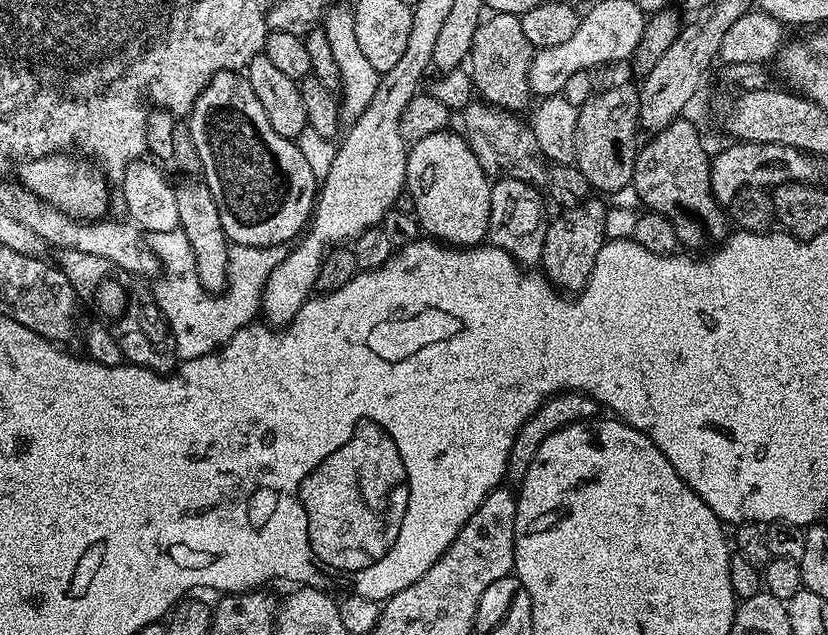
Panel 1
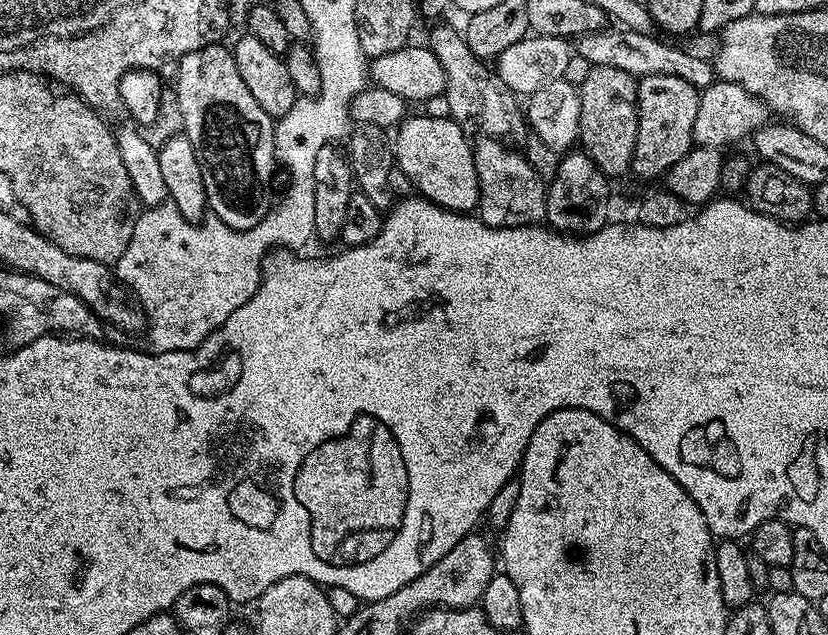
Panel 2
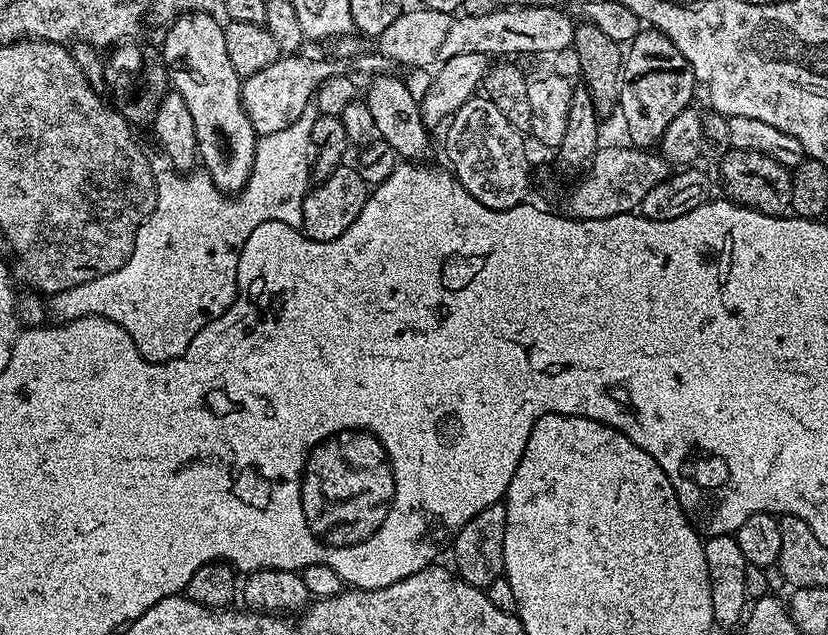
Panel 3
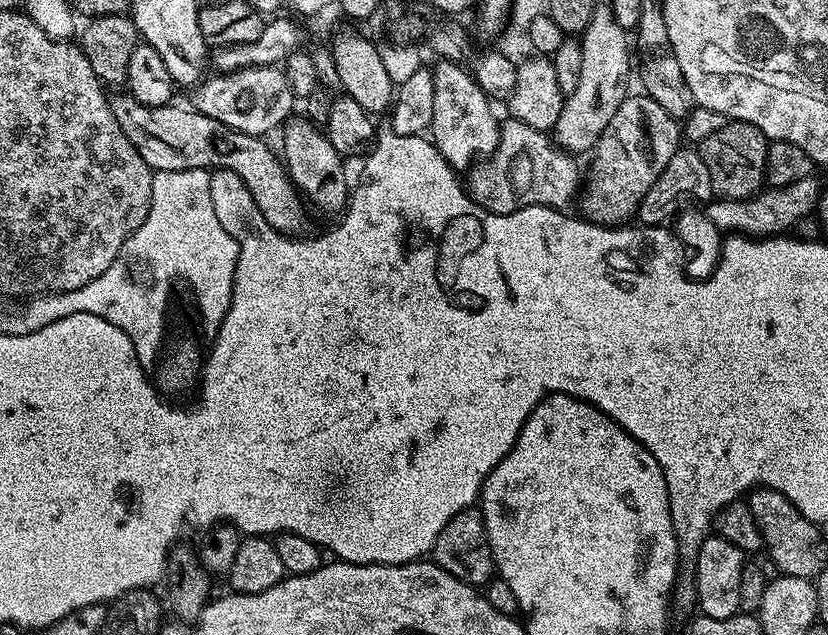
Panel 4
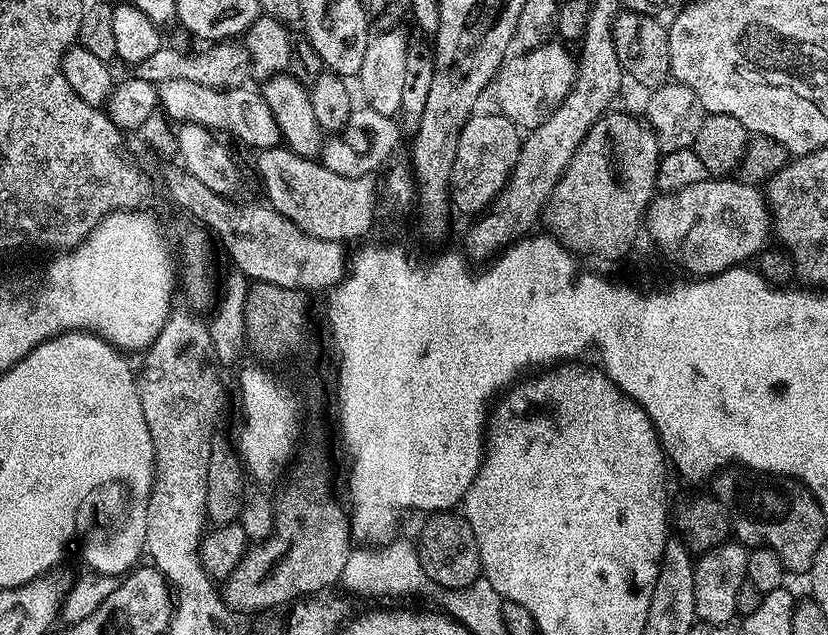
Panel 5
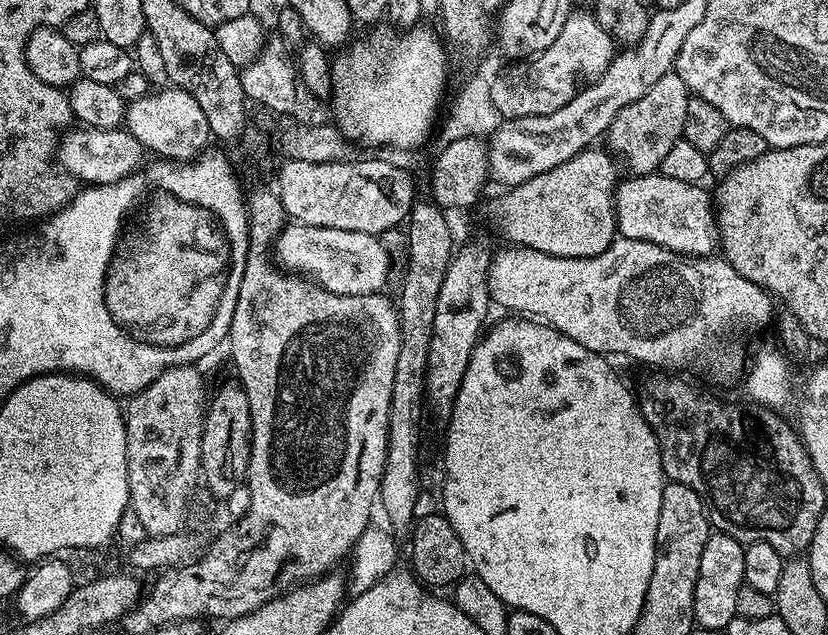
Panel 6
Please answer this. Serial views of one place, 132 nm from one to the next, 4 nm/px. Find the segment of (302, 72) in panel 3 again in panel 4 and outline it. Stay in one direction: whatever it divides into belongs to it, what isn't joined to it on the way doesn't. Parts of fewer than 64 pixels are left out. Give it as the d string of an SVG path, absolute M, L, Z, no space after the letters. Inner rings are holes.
M275 65L250 66L214 77L201 81L189 91L188 104L193 111L206 114L240 133L261 138L270 135L268 133L275 129L277 131L293 115L296 95L287 73Z

